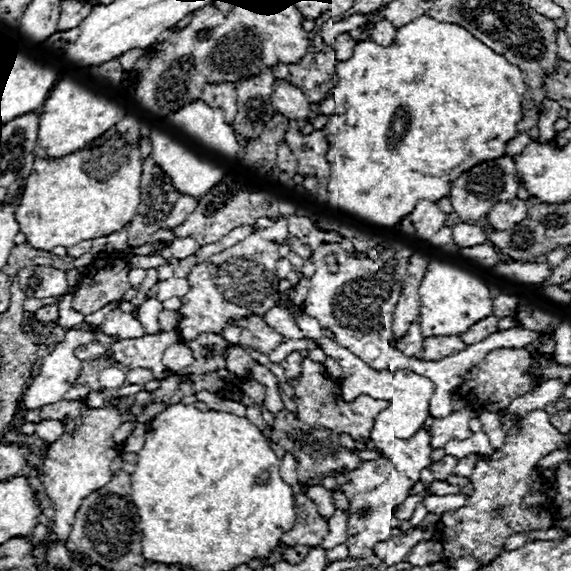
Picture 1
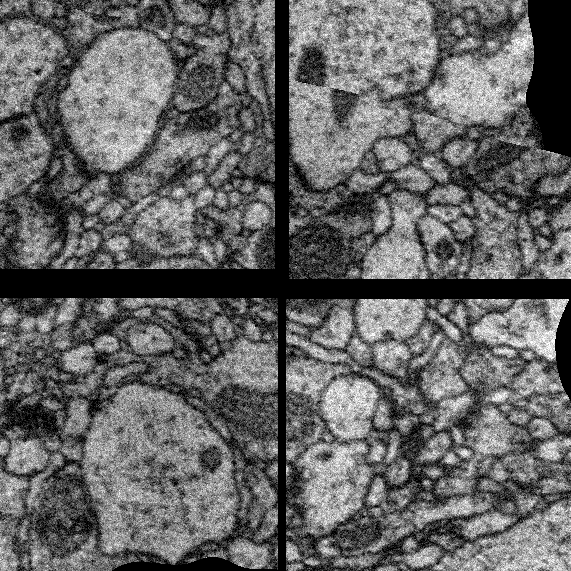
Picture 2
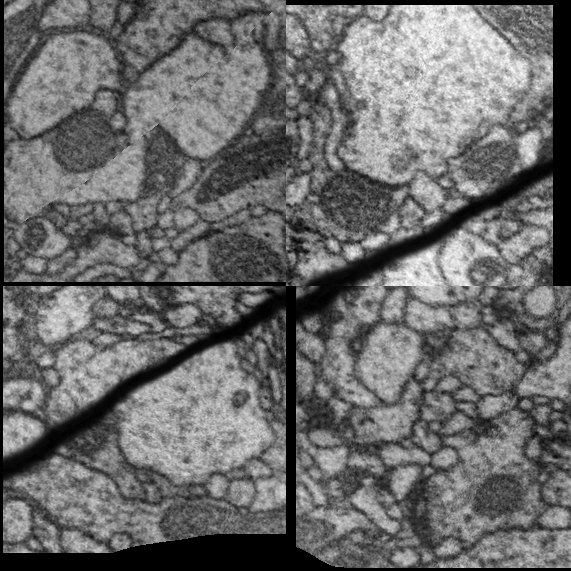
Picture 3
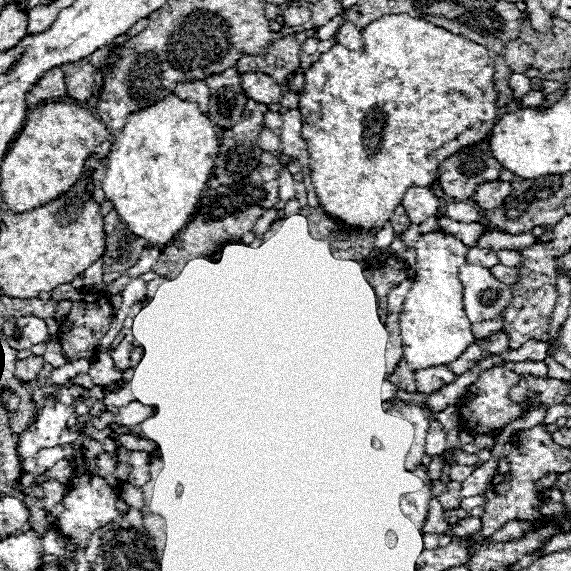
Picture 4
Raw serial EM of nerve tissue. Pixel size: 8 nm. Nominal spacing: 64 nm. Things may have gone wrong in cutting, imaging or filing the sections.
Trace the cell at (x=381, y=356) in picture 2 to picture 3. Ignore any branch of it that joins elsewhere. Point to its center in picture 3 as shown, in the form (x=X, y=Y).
(x=420, y=318)

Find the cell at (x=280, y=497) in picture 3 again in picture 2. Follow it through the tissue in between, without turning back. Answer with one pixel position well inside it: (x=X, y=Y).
(x=246, y=558)

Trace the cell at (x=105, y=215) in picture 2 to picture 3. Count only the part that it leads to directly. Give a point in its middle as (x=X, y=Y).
(x=186, y=218)

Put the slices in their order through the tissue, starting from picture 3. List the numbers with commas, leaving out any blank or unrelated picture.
3, 1, 4, 2

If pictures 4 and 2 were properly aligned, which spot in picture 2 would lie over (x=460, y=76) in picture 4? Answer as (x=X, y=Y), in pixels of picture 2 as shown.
(x=402, y=18)

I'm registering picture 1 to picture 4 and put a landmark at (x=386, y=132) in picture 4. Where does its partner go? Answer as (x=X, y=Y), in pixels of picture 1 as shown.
(x=408, y=139)

